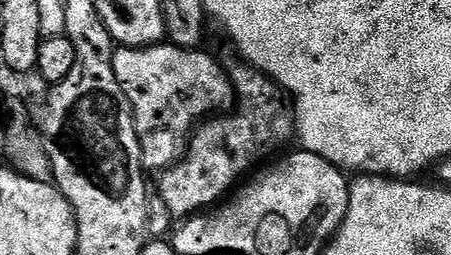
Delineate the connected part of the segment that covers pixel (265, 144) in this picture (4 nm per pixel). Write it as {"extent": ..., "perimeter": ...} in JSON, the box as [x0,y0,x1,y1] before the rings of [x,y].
{"extent":[159,59,294,219],"perimeter":[[[236,59],[233,65],[227,66],[227,70],[238,94],[240,113],[229,112],[205,120],[191,134],[184,156],[159,174],[160,201],[175,219],[187,219],[223,202],[235,190],[232,188],[235,187],[236,180],[255,161],[260,161],[271,153],[279,154],[287,150],[288,140],[293,140],[294,113],[284,90],[267,72],[243,60]]]}

